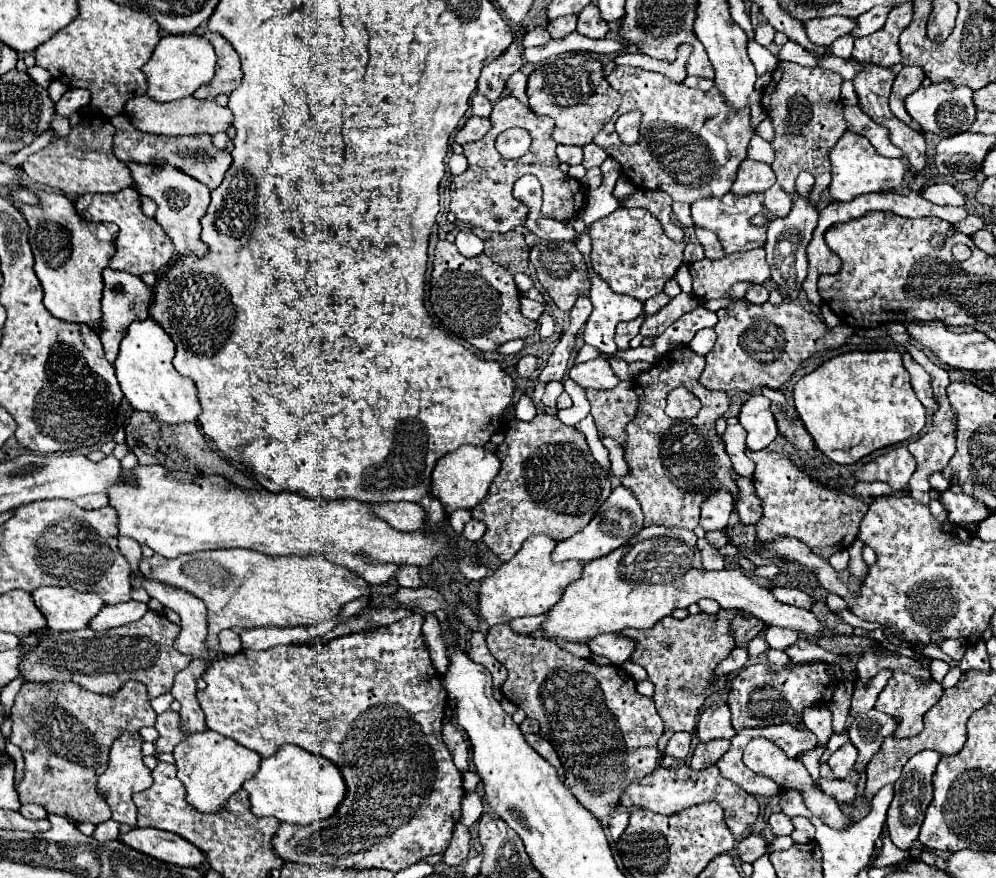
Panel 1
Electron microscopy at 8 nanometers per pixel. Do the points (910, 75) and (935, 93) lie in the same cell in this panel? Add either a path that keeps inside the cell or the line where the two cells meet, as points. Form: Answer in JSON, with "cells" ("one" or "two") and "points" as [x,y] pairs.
{"cells":"two","points":[[922,87],[919,87],[915,93],[905,99],[905,107],[910,118],[913,118],[914,122],[917,122],[923,128],[924,134]]}

